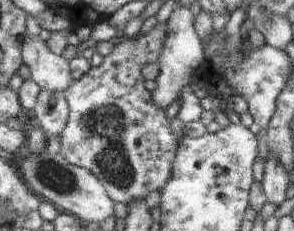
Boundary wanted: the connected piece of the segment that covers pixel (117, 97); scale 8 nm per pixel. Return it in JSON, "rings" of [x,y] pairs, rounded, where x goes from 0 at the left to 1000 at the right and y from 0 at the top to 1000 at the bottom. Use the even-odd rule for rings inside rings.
{"rings":[[[568,91],[541,95],[507,139],[405,186],[391,221],[354,242],[340,290],[316,290],[303,325],[259,351],[221,398],[241,455],[235,532],[204,589],[207,662],[259,719],[303,732],[361,801],[364,827],[395,874],[432,892],[483,870],[527,827],[558,827],[588,766],[588,723],[605,675],[616,602],[588,576],[588,541],[568,481],[527,446],[524,398],[493,377],[500,342],[486,299],[514,273],[544,273],[561,177],[575,160]]]}

